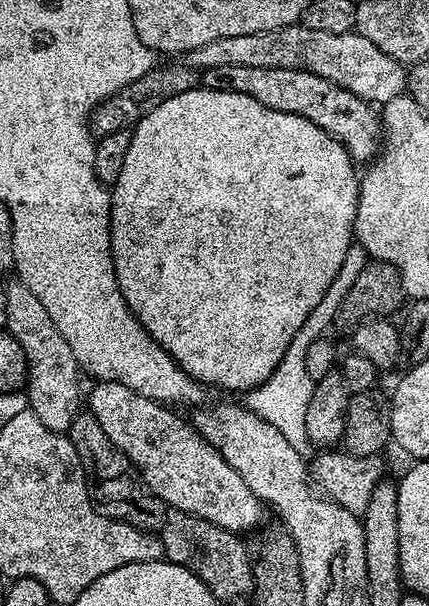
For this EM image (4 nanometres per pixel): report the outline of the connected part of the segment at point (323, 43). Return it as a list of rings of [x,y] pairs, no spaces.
[[[301,25],[281,27],[260,33],[244,33],[240,37],[220,37],[185,52],[187,67],[205,69],[216,65],[248,65],[252,69],[300,69],[316,73],[344,89],[356,93],[356,97],[371,105],[392,101],[392,97],[403,94],[408,87],[408,71],[403,64],[380,53],[368,37],[354,31],[348,33],[319,33]]]

